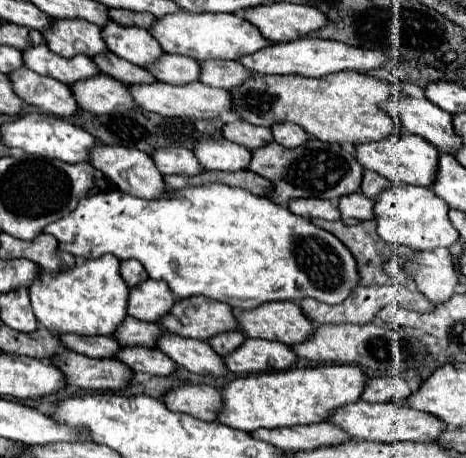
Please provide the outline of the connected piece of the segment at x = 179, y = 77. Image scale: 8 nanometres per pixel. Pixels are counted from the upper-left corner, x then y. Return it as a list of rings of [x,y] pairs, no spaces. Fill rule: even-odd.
[[[164,54],[154,66],[150,66],[150,72],[166,84],[174,86],[186,86],[190,82],[200,80],[200,66],[194,58],[182,58],[182,56],[170,56]]]

